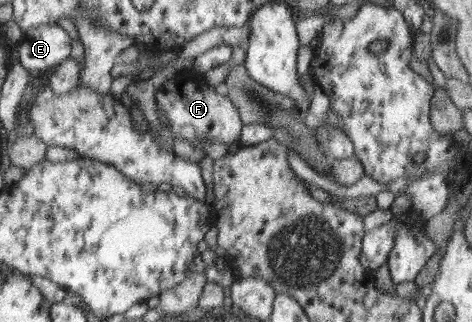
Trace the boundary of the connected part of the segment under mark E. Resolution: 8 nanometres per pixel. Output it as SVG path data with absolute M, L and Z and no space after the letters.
M58 23L24 30L17 42L18 58L29 72L55 70L70 57L71 38Z

